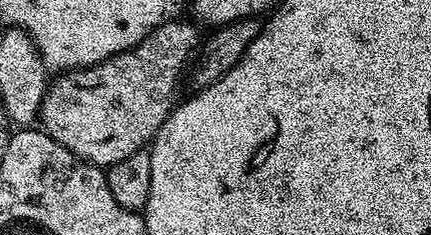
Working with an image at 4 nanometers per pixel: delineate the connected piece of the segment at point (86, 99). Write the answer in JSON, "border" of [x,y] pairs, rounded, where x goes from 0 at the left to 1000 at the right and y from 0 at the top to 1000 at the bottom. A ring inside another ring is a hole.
{"border":[[[429,81],[387,85],[353,145],[343,145],[313,204],[269,230],[239,272],[206,272],[202,289],[174,289],[160,306],[128,319],[114,345],[107,404],[93,455],[93,545],[130,604],[139,604],[167,655],[209,698],[253,706],[336,634],[355,600],[378,519],[392,502],[408,455],[404,387],[422,302],[443,285],[464,204],[457,98],[429,102]]]}

